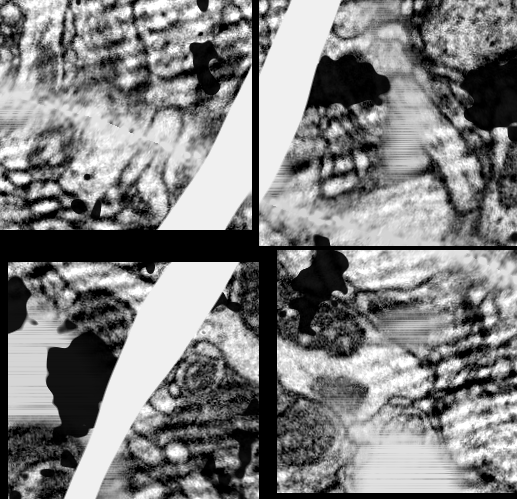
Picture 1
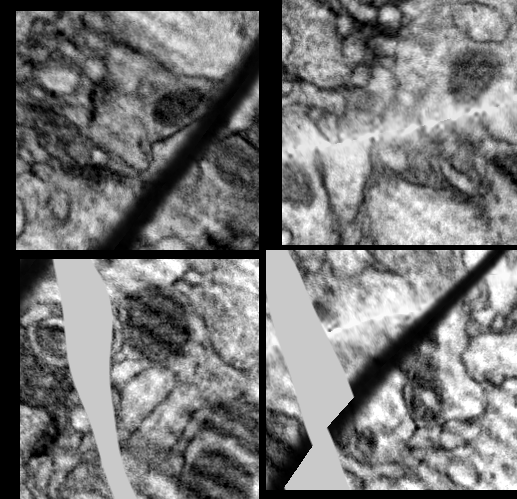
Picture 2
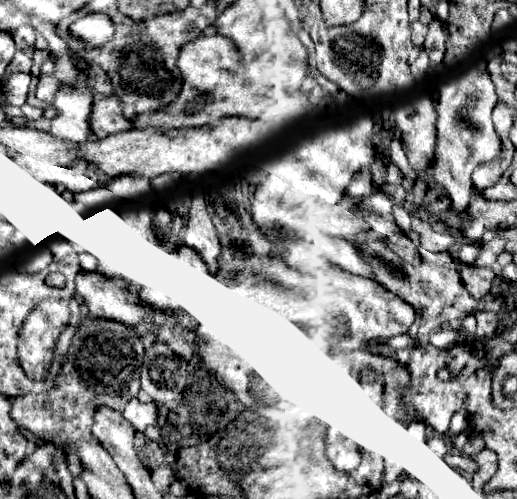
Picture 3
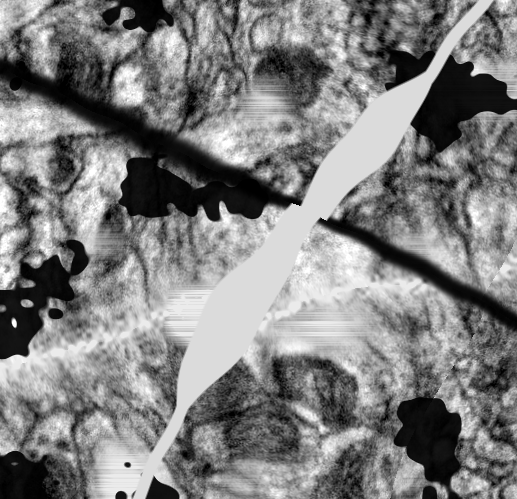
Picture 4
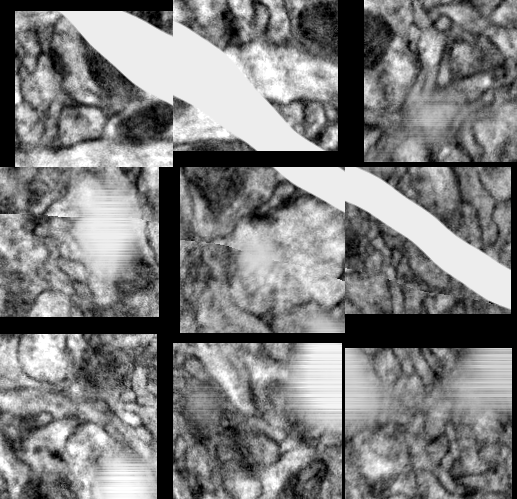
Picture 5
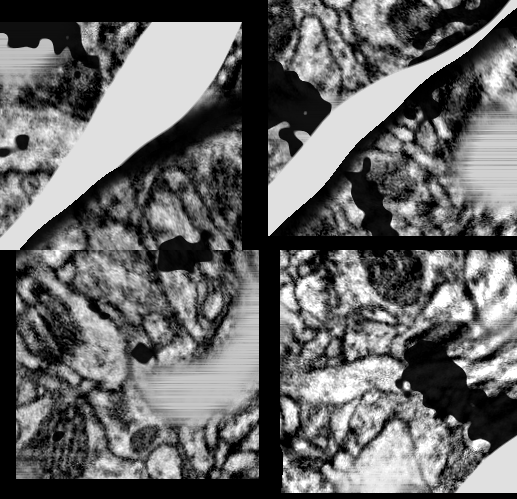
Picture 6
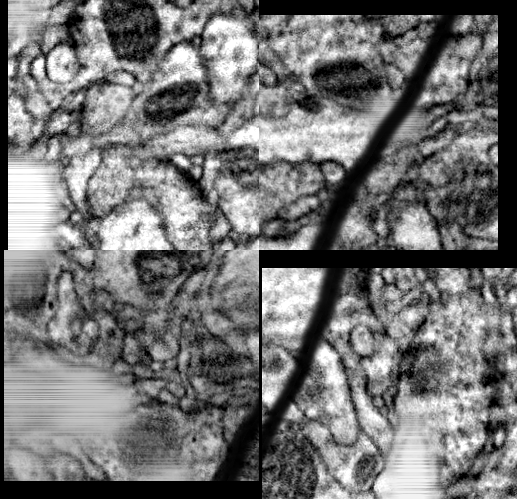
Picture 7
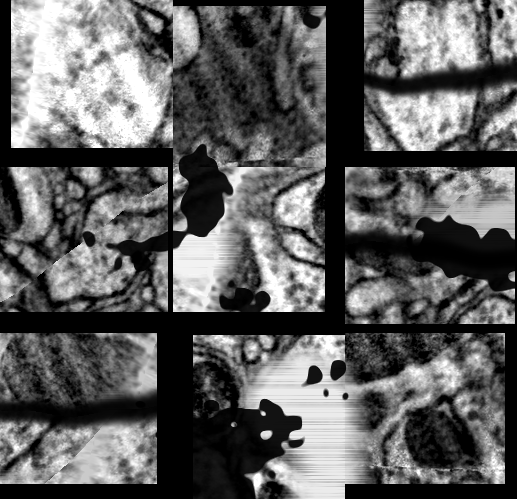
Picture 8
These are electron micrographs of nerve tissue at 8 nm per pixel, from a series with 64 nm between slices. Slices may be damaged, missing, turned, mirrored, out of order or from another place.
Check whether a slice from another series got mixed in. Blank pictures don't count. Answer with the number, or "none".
8

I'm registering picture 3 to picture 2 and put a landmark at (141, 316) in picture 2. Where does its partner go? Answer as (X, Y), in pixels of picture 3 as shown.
(121, 345)

